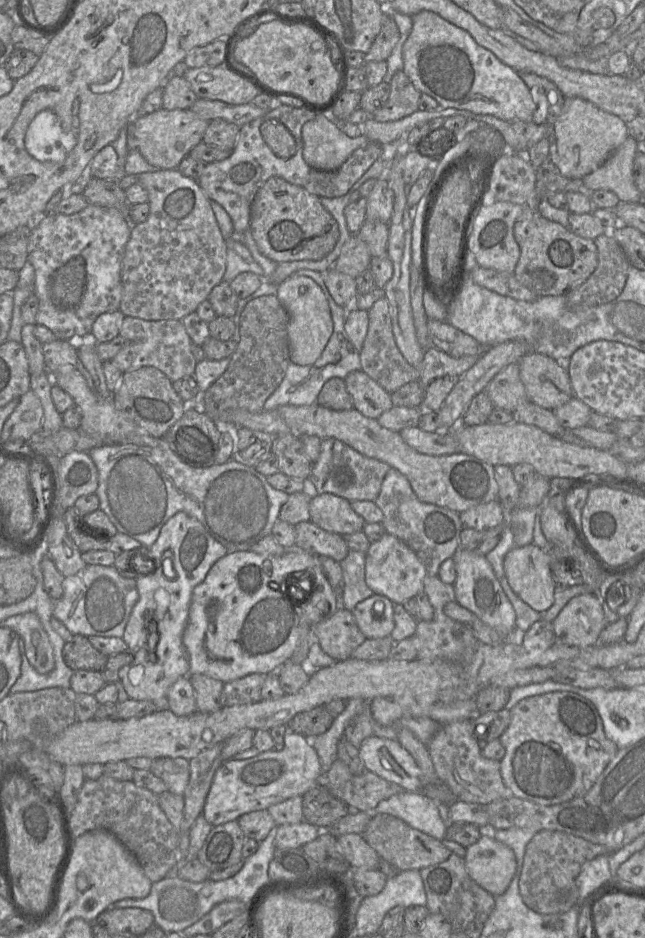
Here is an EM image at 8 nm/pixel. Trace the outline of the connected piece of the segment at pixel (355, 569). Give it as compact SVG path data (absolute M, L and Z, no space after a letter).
M349 550L339 565L344 580L341 607L352 611L359 602L374 594L365 583L365 553Z

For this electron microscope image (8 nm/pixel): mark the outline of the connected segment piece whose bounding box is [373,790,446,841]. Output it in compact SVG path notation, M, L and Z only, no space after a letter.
M401 791L378 803L373 813L386 813L402 819L409 826L440 841L445 839L446 825L437 802L422 792Z

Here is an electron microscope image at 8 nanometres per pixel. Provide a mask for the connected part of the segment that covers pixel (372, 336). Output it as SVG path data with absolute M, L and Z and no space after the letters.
M380 298L367 312L368 331L359 352L361 370L389 393L404 384L418 380L418 369L406 361L395 343L387 299Z

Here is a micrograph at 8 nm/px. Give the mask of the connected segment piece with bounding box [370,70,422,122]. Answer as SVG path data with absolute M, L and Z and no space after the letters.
M398 71L390 82L388 101L381 109L370 115L378 122L402 119L418 110L421 94L404 71Z

